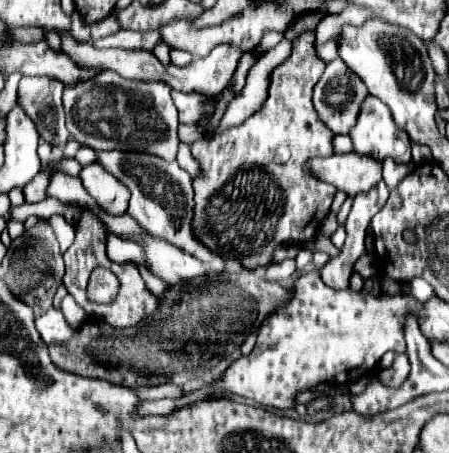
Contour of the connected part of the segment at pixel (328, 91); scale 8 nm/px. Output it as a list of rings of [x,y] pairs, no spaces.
[[[335,59],[327,63],[325,73],[321,75],[319,83],[313,89],[313,105],[319,115],[319,119],[333,131],[333,133],[349,133],[351,127],[357,123],[361,103],[369,95],[365,83],[359,75],[355,75],[341,59]]]

